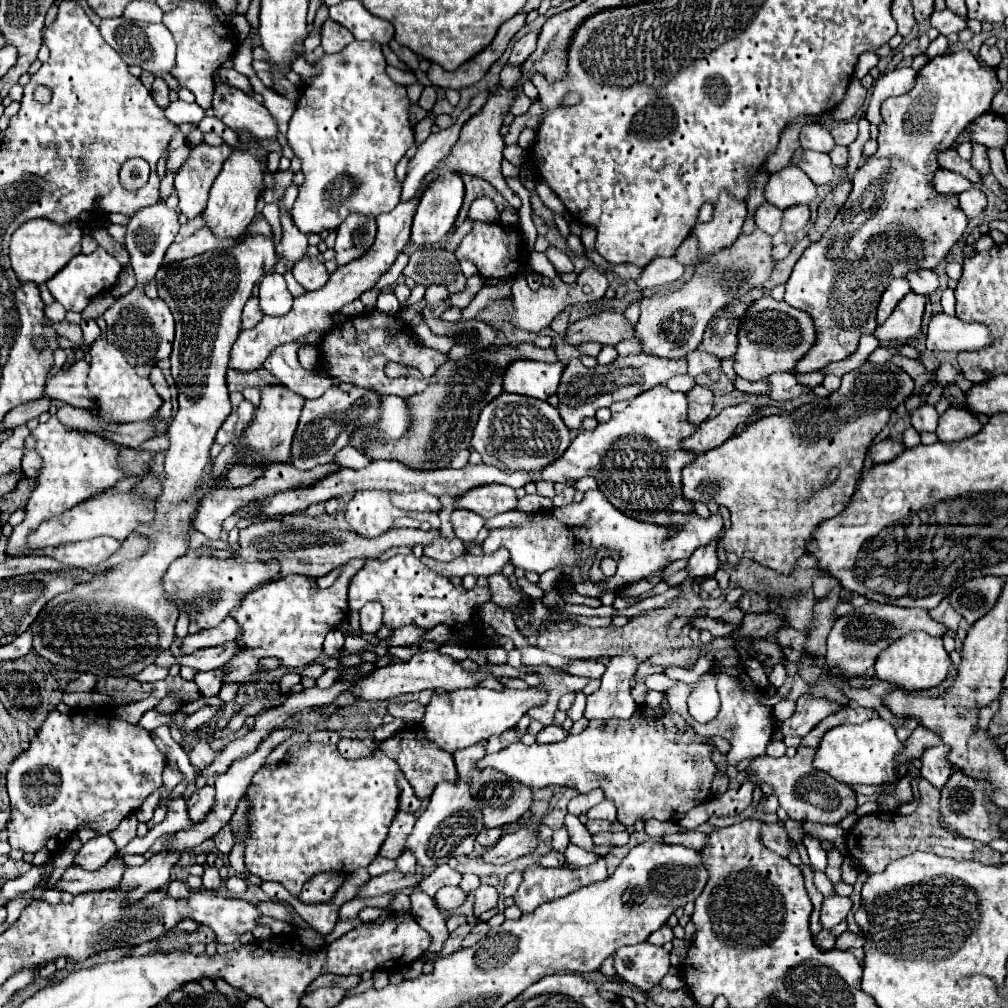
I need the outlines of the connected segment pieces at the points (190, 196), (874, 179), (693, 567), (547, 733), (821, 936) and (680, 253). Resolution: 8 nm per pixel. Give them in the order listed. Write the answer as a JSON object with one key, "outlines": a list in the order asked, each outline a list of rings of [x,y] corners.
{"outlines":[[[[206,143],[190,147],[190,155],[176,173],[176,193],[180,197],[180,209],[188,219],[194,219],[204,211],[208,191],[230,153],[232,147],[226,143],[220,147],[210,147]]],[[[958,51],[932,57],[918,73],[914,89],[882,103],[884,123],[878,133],[878,151],[856,171],[850,197],[824,237],[802,253],[786,283],[784,301],[810,313],[816,325],[816,345],[812,345],[812,349],[796,363],[794,373],[820,371],[832,361],[850,357],[858,349],[860,337],[874,333],[878,325],[874,311],[888,279],[906,277],[908,271],[916,269],[934,269],[954,243],[960,241],[968,225],[968,217],[960,209],[958,197],[936,193],[930,179],[938,169],[938,153],[948,149],[976,117],[990,111],[990,103],[1000,89],[1002,83],[996,77],[996,69],[982,67],[970,51]]],[[[718,539],[716,541],[710,541],[710,545],[704,545],[704,549],[696,549],[688,561],[688,571],[690,575],[688,577],[712,577],[718,569],[718,557],[716,557],[716,545],[718,545]]],[[[548,725],[536,737],[538,737],[538,743],[556,743],[556,741],[564,741],[568,737],[568,731],[564,731],[558,725]]],[[[822,929],[816,937],[814,937],[814,945],[822,951],[832,951],[836,947],[836,937],[832,935],[830,929]]],[[[690,235],[690,237],[678,247],[676,259],[678,259],[680,263],[688,265],[688,261],[692,261],[692,257],[696,257],[696,253],[700,253],[700,251],[698,251],[698,245],[696,245],[696,237]]]]}

